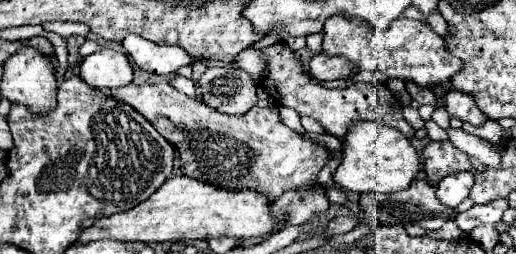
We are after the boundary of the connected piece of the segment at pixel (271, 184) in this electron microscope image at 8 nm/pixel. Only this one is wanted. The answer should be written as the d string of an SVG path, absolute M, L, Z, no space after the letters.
M167 80L157 82L157 84L127 84L121 88L111 88L109 96L129 104L135 108L139 114L143 114L153 128L171 144L179 150L181 158L181 172L189 178L213 184L223 190L255 190L263 194L267 200L275 202L283 192L287 190L305 190L317 184L317 176L323 170L323 166L331 160L331 150L325 148L323 144L317 144L303 134L297 134L295 130L287 128L281 118L279 118L279 108L277 106L267 106L267 108L251 108L245 116L229 116L223 112L215 112L215 108L209 108L207 104L195 102L175 90Z

